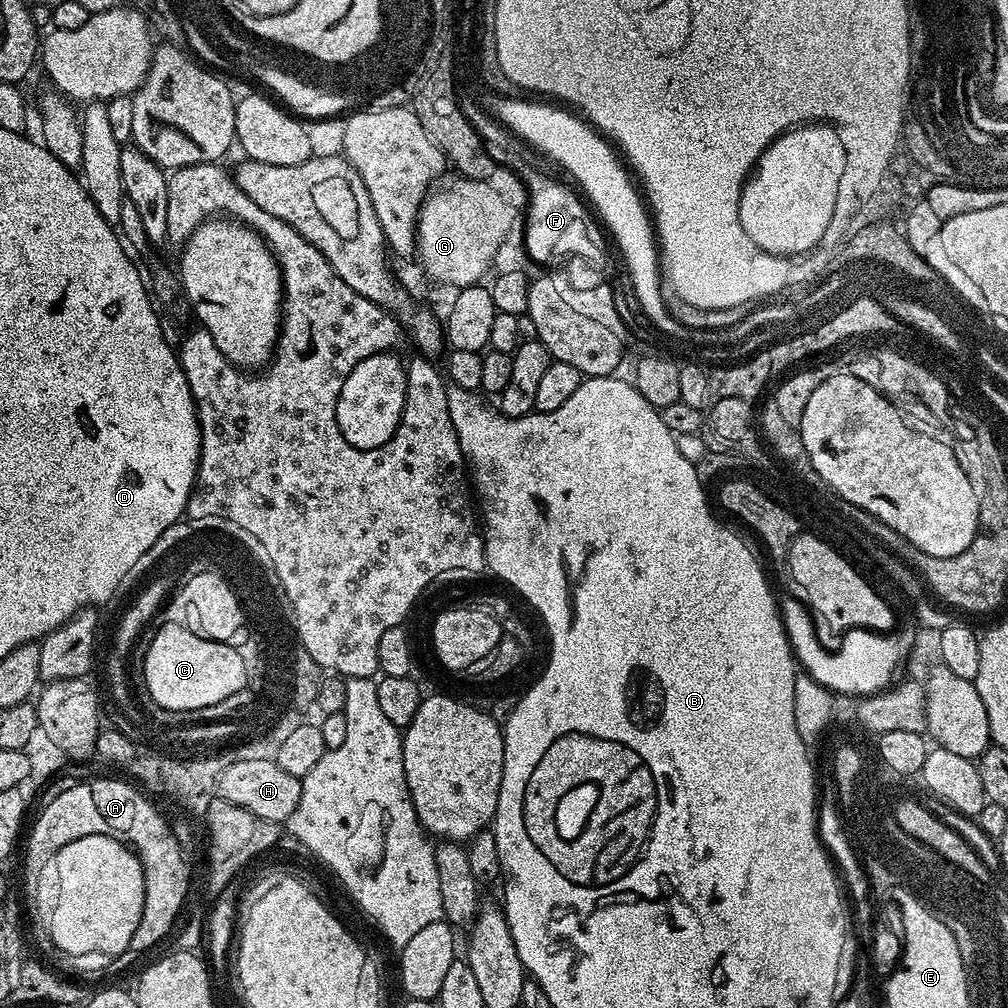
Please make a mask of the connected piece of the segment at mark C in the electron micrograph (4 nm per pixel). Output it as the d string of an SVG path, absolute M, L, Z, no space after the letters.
M168 622L157 631L145 654L142 677L154 703L165 713L197 710L221 702L235 691L240 691L247 682L244 667L244 652L217 640L198 638L182 626Z

